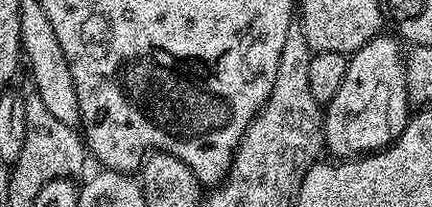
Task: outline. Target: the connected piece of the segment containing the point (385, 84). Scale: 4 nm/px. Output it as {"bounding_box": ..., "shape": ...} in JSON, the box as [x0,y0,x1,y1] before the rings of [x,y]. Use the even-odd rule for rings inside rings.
{"bounding_box":[324,35,411,158],"shape":[[[385,35],[371,38],[371,42],[348,57],[343,86],[339,86],[339,94],[324,109],[325,148],[333,155],[330,157],[357,158],[388,148],[407,126],[411,105],[405,86],[403,48],[392,35]]]}

